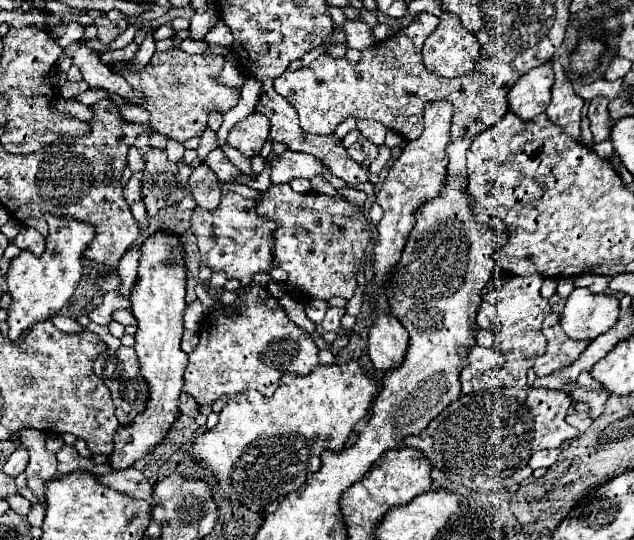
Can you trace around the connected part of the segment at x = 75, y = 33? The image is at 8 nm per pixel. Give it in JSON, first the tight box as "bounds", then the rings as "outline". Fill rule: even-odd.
{"bounds":[59,23,85,47],"outline":[[[63,23],[59,27],[59,47],[67,47],[73,41],[81,41],[85,33],[85,27],[81,23]]]}

